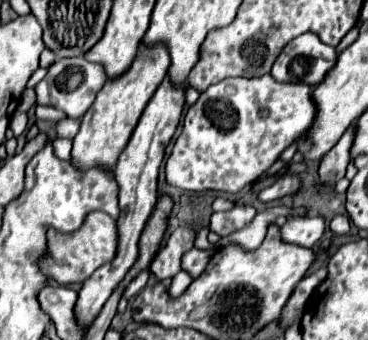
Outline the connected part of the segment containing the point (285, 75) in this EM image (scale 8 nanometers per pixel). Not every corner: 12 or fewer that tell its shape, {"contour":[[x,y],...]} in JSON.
{"contour":[[306,33],[282,49],[270,75],[324,81],[338,53]]}

